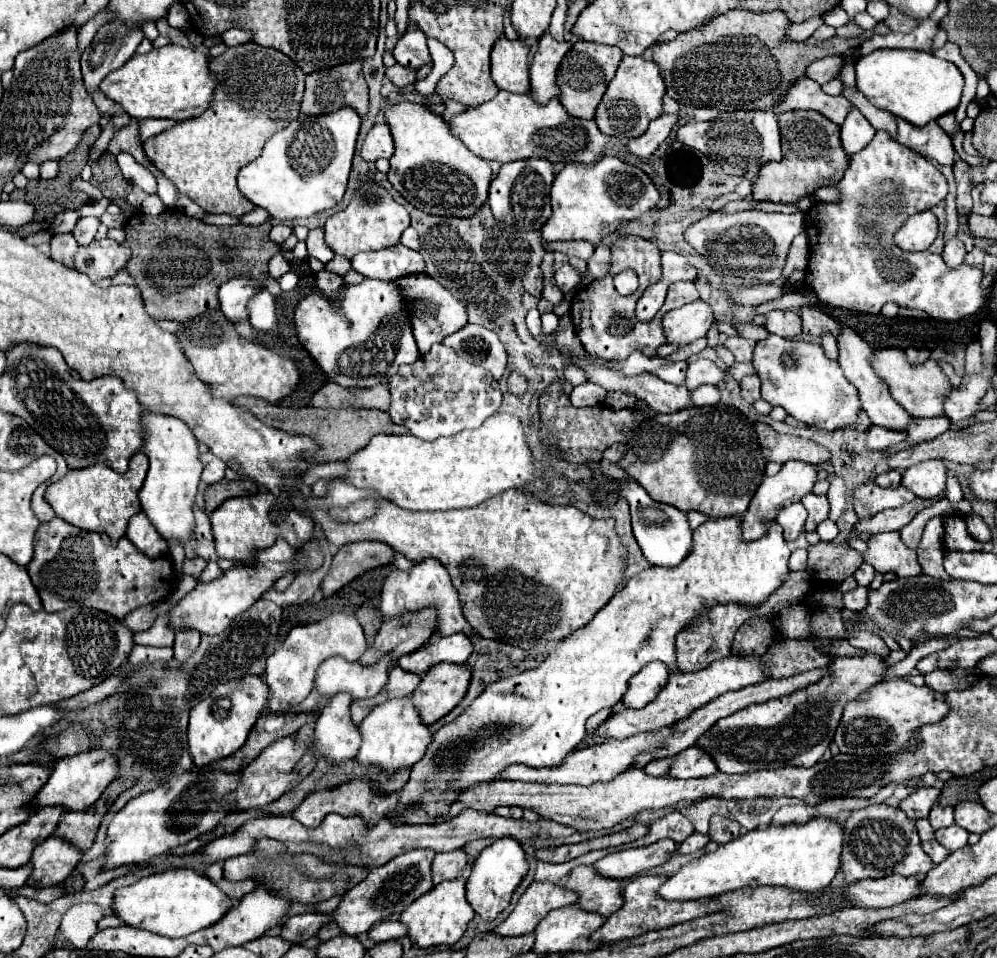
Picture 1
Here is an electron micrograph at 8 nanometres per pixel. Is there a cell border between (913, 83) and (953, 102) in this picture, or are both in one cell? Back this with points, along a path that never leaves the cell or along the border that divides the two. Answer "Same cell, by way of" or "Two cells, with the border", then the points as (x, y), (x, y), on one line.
Same cell, by way of (931, 95)

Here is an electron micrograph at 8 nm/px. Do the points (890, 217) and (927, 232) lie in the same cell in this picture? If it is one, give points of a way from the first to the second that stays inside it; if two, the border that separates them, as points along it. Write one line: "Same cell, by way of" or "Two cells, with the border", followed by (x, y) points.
Two cells, with the border (928, 251), (904, 251), (895, 242), (895, 236), (899, 228), (913, 214), (932, 210)

